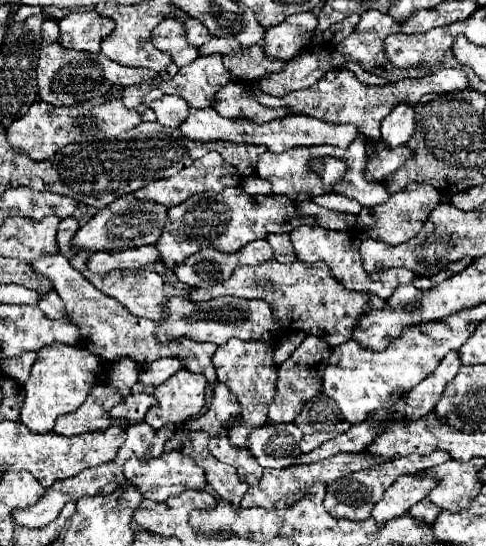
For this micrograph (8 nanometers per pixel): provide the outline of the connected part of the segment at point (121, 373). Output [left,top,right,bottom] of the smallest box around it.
[106,359,138,397]

